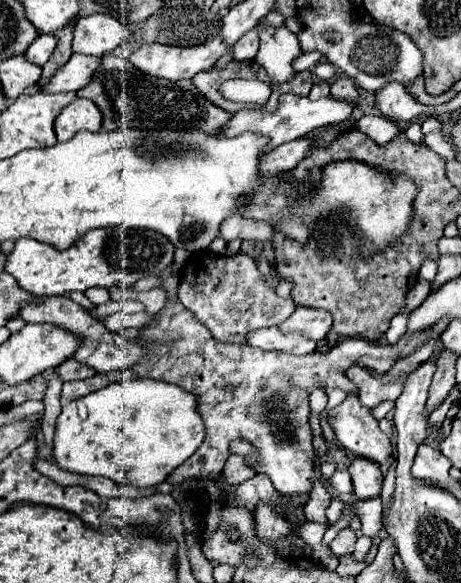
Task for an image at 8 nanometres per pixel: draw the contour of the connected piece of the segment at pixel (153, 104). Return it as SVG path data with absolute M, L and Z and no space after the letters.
M105 54L99 70L93 74L91 82L77 92L81 98L93 100L99 110L103 112L103 128L173 128L173 130L203 130L207 134L217 134L233 116L227 110L213 106L199 90L193 86L191 80L169 82L163 78L153 78L137 68L131 62L117 60L115 54Z

